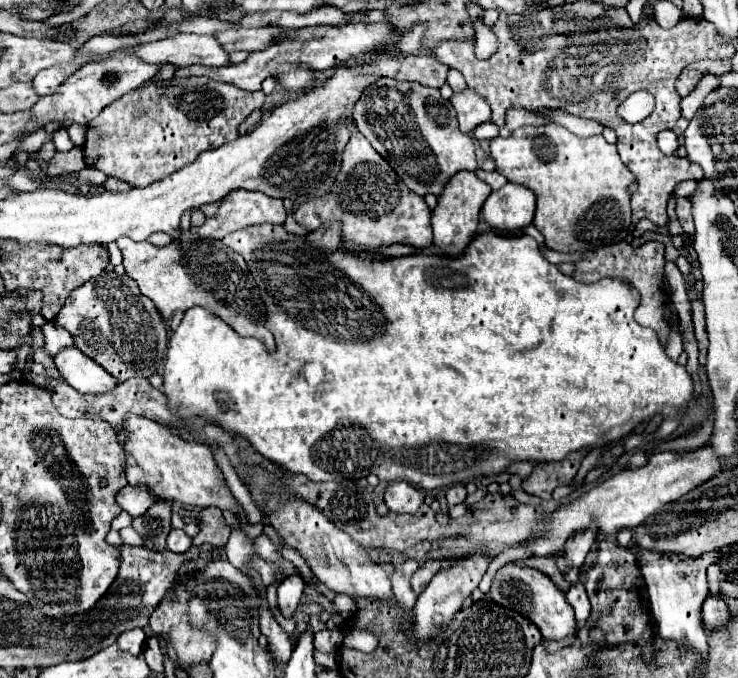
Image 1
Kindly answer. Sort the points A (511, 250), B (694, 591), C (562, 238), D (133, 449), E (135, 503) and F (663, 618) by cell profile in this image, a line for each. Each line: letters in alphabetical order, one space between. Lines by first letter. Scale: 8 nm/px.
A
B F
C
D
E

